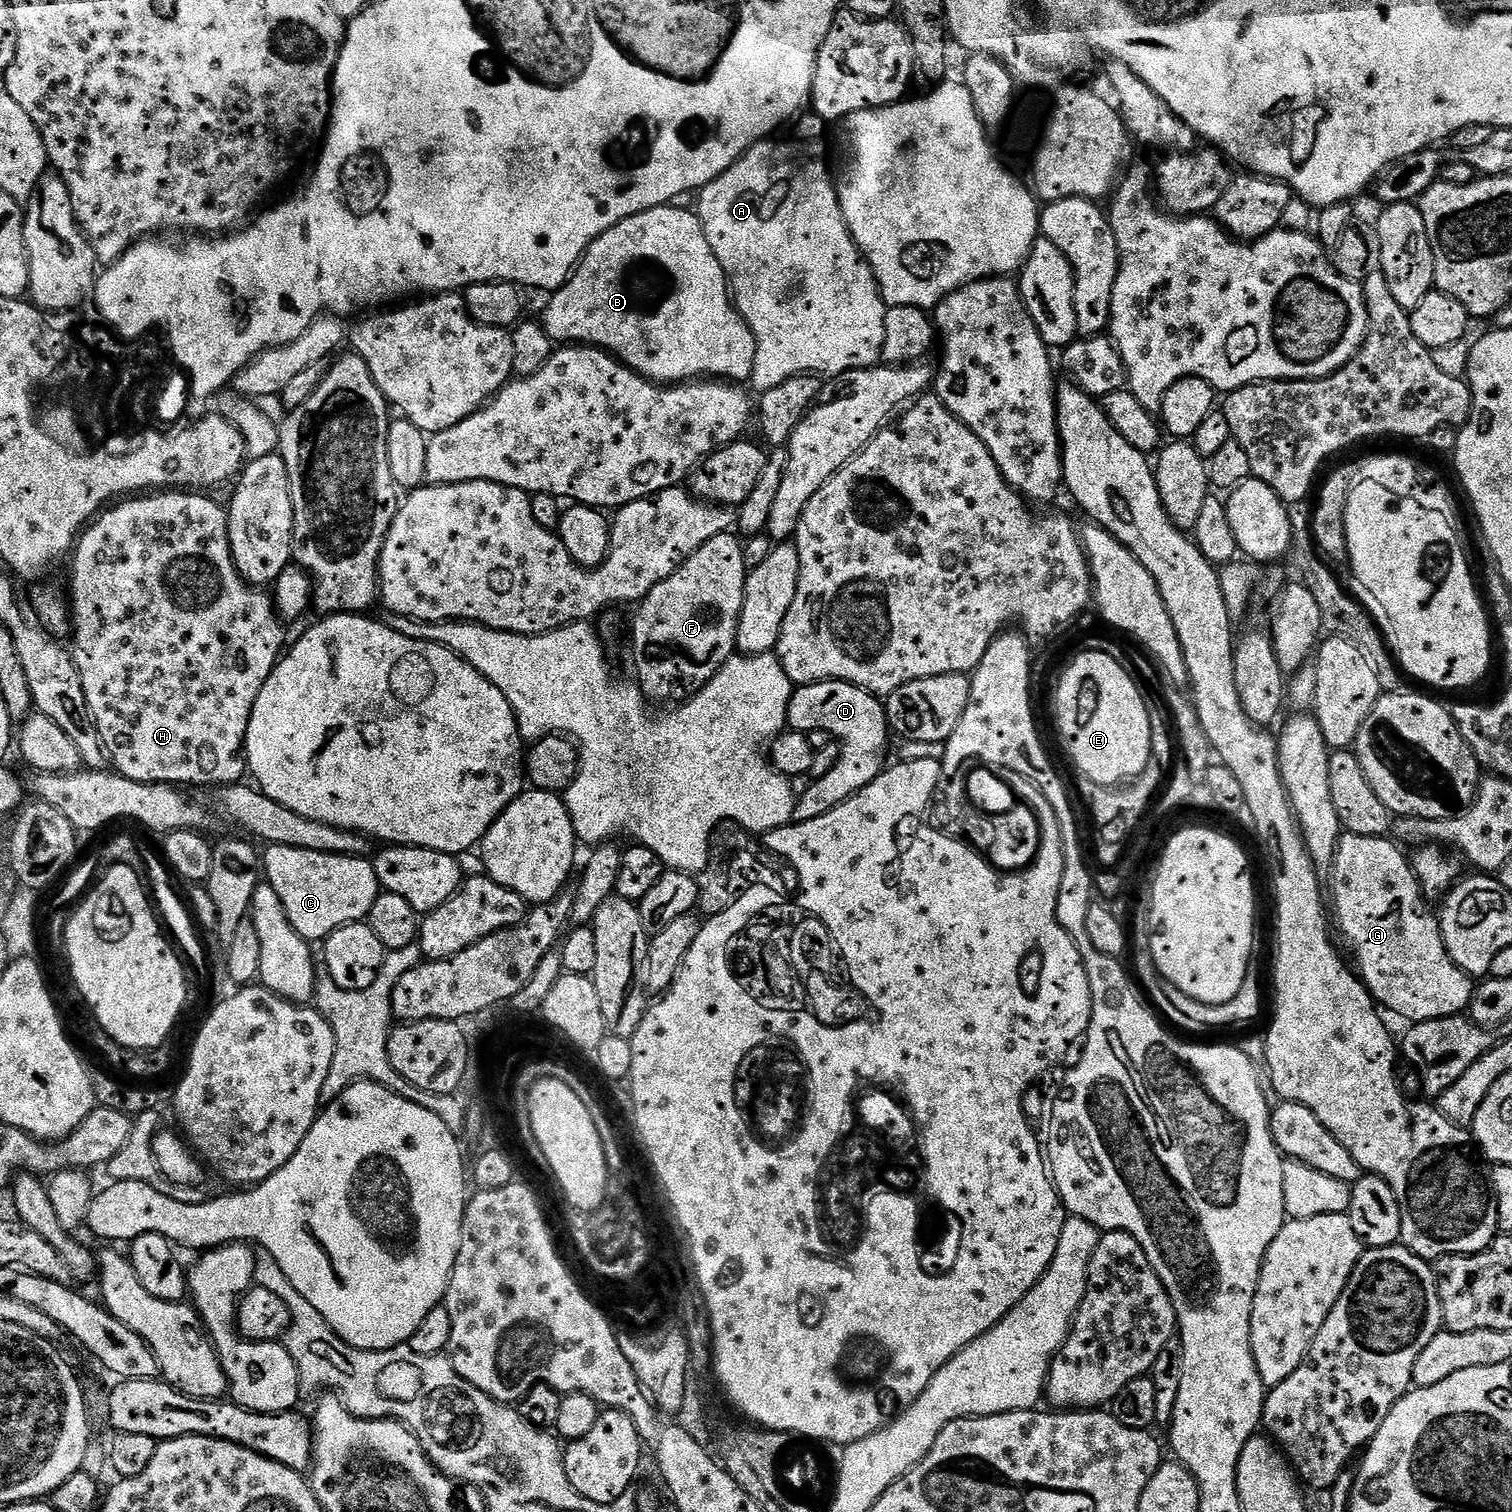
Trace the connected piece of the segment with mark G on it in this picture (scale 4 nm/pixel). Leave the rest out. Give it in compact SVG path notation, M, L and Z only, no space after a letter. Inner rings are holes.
M1349 834L1341 835L1336 844L1336 856L1332 859L1330 869L1330 908L1336 911L1341 934L1352 943L1358 975L1377 1005L1384 1007L1385 1004L1390 1011L1397 1012L1407 1022L1441 1020L1447 1016L1467 1013L1472 1003L1473 977L1450 958L1440 933L1440 921L1428 909L1429 901L1412 873L1409 857L1403 856L1395 846L1391 839L1383 836L1360 837Z

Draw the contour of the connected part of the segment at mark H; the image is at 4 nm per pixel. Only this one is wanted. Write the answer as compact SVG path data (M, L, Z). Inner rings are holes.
M164 490L159 494L144 494L139 498L125 499L123 502L112 506L117 506L117 508L109 507L107 510L101 511L83 529L82 535L77 539L74 551L70 556L70 561L72 560L72 596L70 592L70 632L72 635L71 640L73 639L72 644L70 643L70 651L72 653L72 661L76 664L78 674L82 678L82 690L86 694L86 702L90 706L90 714L94 718L96 729L104 743L104 750L108 754L111 767L119 772L120 775L130 778L134 782L142 782L143 784L170 784L173 786L188 786L184 784L216 784L215 786L227 786L229 784L241 783L245 779L244 776L246 776L244 739L250 726L250 714L254 710L254 702L258 702L258 694L262 690L262 686L266 686L266 678L270 678L270 674L276 668L277 660L280 659L286 648L286 641L284 639L285 625L276 614L273 597L269 593L267 596L264 593L267 591L263 587L248 584L238 574L238 570L232 561L232 551L230 550L230 542L228 541L228 513L221 505L219 508L208 496L211 495L197 494L192 490Z

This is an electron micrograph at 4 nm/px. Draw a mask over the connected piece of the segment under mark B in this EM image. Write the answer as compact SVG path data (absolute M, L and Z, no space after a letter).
M665 206L651 208L645 212L634 214L622 222L618 222L610 230L606 230L584 253L579 264L576 265L567 282L555 292L551 293L548 309L544 312L542 325L549 338L553 342L575 342L580 346L591 346L601 349L620 361L621 364L637 372L646 380L661 386L675 386L681 382L692 382L697 378L719 378L724 382L748 382L752 379L752 367L754 366L754 354L756 353L756 339L748 324L740 313L736 311L734 301L728 287L728 277L725 276L710 242L706 238L704 228L701 227L697 217L692 216L684 208L677 206Z

